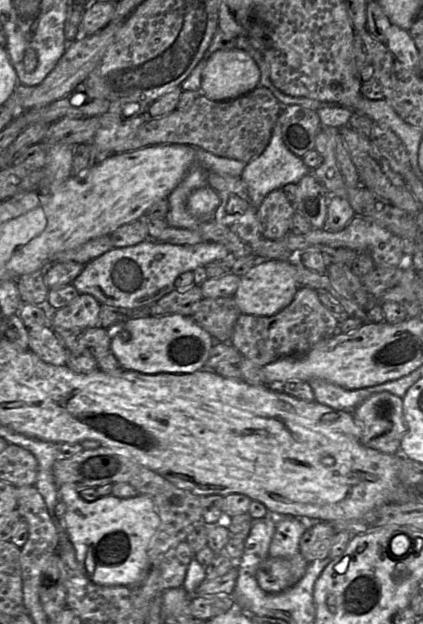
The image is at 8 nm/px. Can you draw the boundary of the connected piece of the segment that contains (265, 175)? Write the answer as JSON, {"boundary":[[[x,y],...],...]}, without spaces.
{"boundary":[[[278,116],[267,147],[261,155],[246,163],[241,178],[247,186],[253,205],[258,209],[267,194],[288,184],[297,184],[303,176],[310,172],[311,170],[305,165],[303,159],[291,152],[285,145],[281,136],[281,125]]]}

